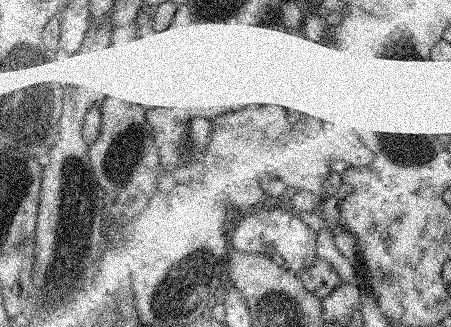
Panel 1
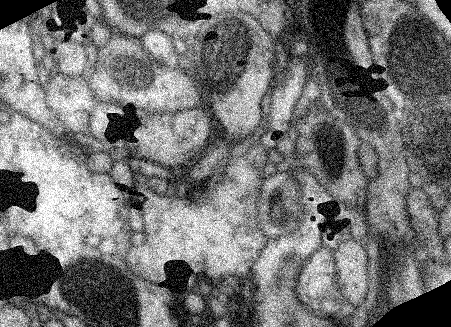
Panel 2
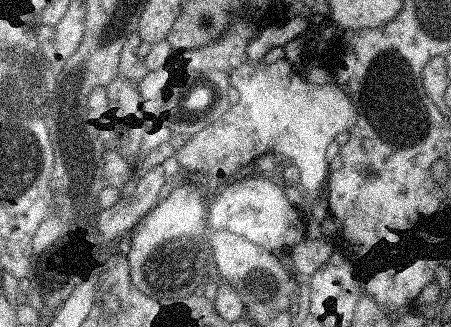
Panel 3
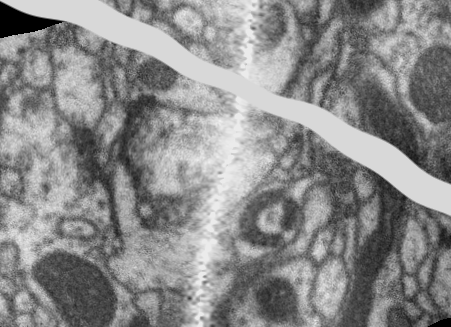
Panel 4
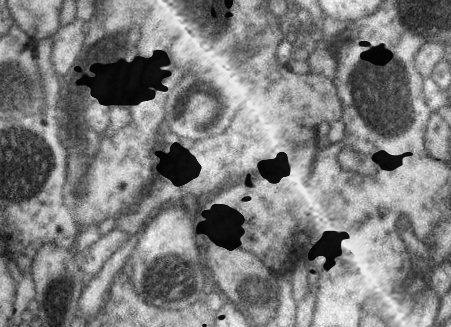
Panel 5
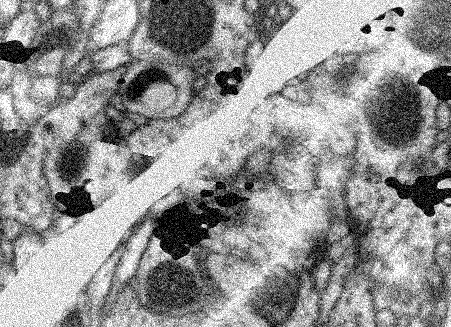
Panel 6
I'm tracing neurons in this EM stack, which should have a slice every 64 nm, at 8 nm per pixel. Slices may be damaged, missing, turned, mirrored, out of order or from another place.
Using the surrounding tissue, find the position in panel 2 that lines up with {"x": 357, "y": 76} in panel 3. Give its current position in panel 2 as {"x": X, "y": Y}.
{"x": 149, "y": 302}

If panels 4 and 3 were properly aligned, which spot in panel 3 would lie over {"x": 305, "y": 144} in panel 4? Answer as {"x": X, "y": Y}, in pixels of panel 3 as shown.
{"x": 142, "y": 159}

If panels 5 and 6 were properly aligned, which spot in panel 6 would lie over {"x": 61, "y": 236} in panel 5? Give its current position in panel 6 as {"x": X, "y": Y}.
{"x": 43, "y": 212}

